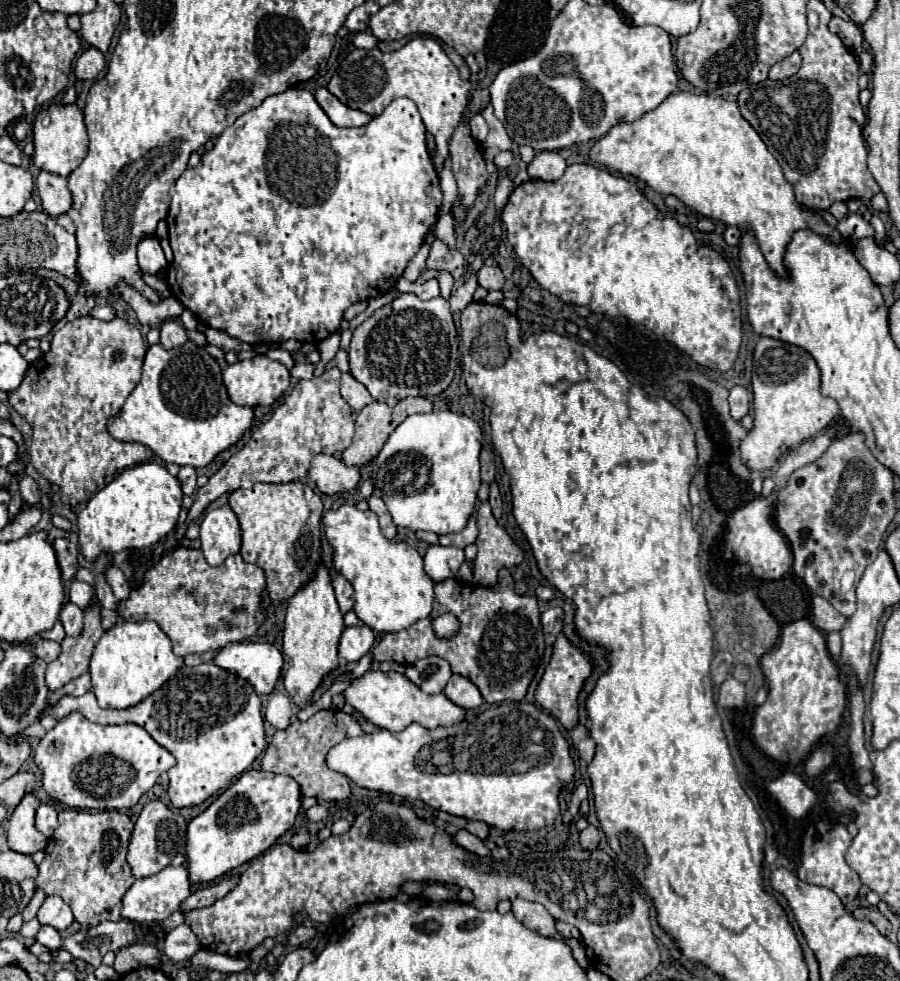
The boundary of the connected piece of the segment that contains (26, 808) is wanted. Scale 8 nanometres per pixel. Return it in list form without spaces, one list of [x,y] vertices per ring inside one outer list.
[[[27,793],[21,803],[15,807],[11,819],[7,821],[7,839],[9,847],[17,853],[33,855],[39,849],[45,849],[47,837],[35,827],[35,811],[39,799],[35,793]]]

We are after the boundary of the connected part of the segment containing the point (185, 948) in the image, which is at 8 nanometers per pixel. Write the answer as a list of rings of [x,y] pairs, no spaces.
[[[179,925],[165,937],[165,955],[171,961],[189,959],[195,951],[201,949],[197,943],[199,939],[195,937],[195,933],[187,925]]]

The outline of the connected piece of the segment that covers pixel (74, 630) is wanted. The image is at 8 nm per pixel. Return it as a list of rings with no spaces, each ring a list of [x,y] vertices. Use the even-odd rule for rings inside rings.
[[[67,603],[61,609],[59,619],[61,619],[61,623],[65,627],[65,633],[69,637],[79,637],[81,635],[81,631],[83,631],[83,613],[85,611],[81,607],[77,607],[75,603]]]

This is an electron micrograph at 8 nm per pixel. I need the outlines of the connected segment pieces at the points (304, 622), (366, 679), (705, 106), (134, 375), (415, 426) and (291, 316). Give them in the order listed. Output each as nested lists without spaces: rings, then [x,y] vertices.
[[[319,563],[319,567],[315,567],[315,575],[289,599],[285,613],[283,653],[289,655],[289,669],[283,679],[287,695],[295,705],[305,707],[313,691],[321,685],[321,679],[337,667],[337,645],[343,629],[343,615],[335,601],[329,569]]]
[[[367,669],[361,677],[351,679],[349,687],[341,695],[345,697],[345,703],[349,703],[355,711],[359,711],[367,721],[395,733],[403,731],[411,723],[419,723],[425,729],[435,729],[437,725],[449,727],[465,719],[465,709],[457,707],[443,693],[427,695],[419,691],[419,687],[415,687],[415,683],[411,683],[405,675],[397,671],[383,673],[381,669],[377,671]]]
[[[679,91],[641,119],[611,127],[591,147],[589,157],[593,163],[645,181],[657,193],[679,197],[709,219],[737,225],[741,231],[751,227],[769,267],[781,277],[787,275],[783,255],[793,231],[813,229],[841,241],[837,229],[829,227],[817,213],[799,207],[777,159],[739,115],[737,103],[723,97]]]
[[[81,317],[65,323],[65,327],[53,335],[51,349],[29,365],[23,383],[9,393],[9,403],[17,413],[35,413],[35,419],[31,423],[33,437],[29,447],[31,463],[49,483],[59,485],[59,497],[65,505],[75,507],[87,503],[91,495],[107,485],[107,477],[117,475],[129,465],[145,463],[153,457],[153,451],[149,447],[141,443],[123,443],[107,433],[107,419],[121,411],[127,395],[139,383],[145,351],[147,347],[137,325],[131,325],[119,317],[111,321]]]
[[[431,411],[431,413],[415,413],[409,415],[387,439],[381,453],[377,455],[377,473],[375,473],[375,491],[379,495],[391,517],[393,523],[413,531],[431,531],[437,535],[445,533],[459,533],[465,529],[469,517],[477,505],[477,491],[479,491],[479,453],[481,453],[481,427],[459,413],[453,411]]]
[[[291,87],[279,95],[267,97],[259,107],[241,115],[227,131],[223,131],[215,139],[215,147],[201,157],[199,165],[187,169],[171,187],[167,225],[171,231],[169,243],[175,259],[167,269],[167,283],[171,287],[171,295],[177,297],[187,309],[191,309],[201,323],[225,331],[231,337],[237,337],[245,343],[261,345],[297,339],[301,343],[317,345],[325,337],[335,333],[335,329],[341,323],[341,315],[349,305],[361,299],[369,299],[371,291],[373,297],[379,297],[395,287],[407,263],[415,257],[429,229],[435,225],[441,201],[443,193],[439,187],[439,175],[433,167],[433,161],[425,145],[425,125],[421,121],[417,105],[411,99],[399,97],[391,101],[381,115],[373,117],[363,127],[341,129],[329,121],[325,111],[315,101],[313,93]]]

